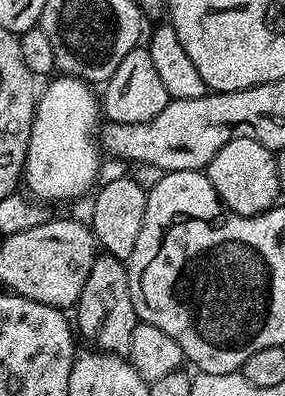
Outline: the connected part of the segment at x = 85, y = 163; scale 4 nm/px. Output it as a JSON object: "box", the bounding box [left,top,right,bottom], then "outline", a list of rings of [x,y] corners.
{"box":[26,76,98,199],"outline":[[[56,76],[52,80],[42,90],[48,98],[42,93],[39,95],[44,106],[36,103],[40,122],[32,120],[26,163],[26,184],[42,190],[45,199],[64,198],[97,177],[92,171],[92,150],[88,150],[88,142],[84,142],[84,122],[88,122],[88,114],[92,114],[92,103],[98,100],[97,95],[88,91],[91,90],[89,83],[79,78]]]}

